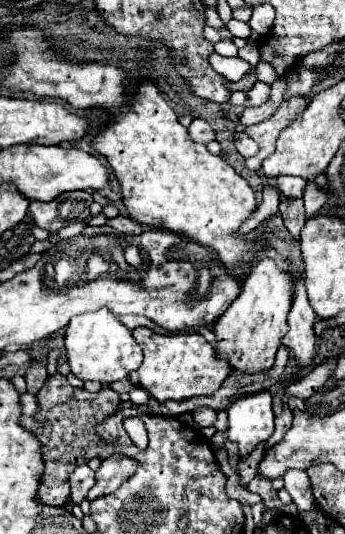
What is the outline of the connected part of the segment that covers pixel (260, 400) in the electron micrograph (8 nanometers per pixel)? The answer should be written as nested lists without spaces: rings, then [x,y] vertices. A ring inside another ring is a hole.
[[[264,390],[240,398],[228,408],[228,420],[228,438],[238,444],[240,456],[244,458],[274,434],[272,394]]]

